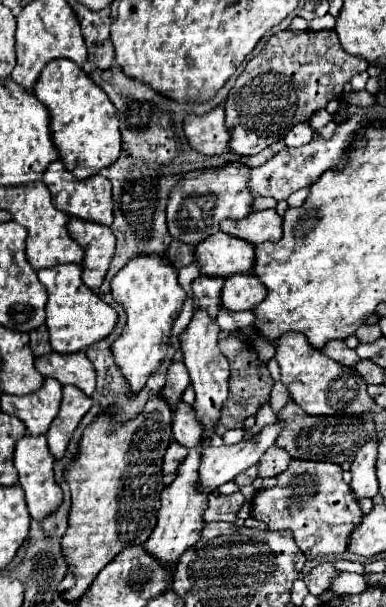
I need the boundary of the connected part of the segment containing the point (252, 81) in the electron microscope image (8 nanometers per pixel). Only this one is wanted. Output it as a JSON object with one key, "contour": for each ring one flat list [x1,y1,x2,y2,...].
{"contour":[[284,30,268,38,264,48,246,64,232,86,224,108,230,130,230,150,240,156,262,152,284,138,290,126,308,122,330,100,342,98,342,88,360,72,360,58,342,50,334,30]]}

